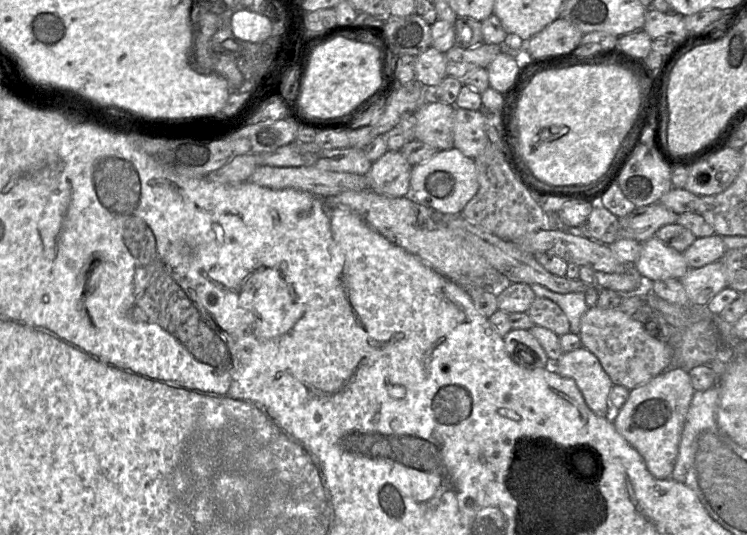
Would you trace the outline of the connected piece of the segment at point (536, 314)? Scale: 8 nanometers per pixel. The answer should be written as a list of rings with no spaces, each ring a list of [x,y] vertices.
[[[537,297],[526,311],[535,325],[545,327],[561,336],[570,332],[568,317],[554,301]]]

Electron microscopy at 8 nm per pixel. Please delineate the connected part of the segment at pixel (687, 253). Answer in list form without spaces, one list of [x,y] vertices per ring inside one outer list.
[[[719,234],[697,238],[688,249],[683,252],[689,268],[701,268],[720,260],[727,251],[727,247]]]

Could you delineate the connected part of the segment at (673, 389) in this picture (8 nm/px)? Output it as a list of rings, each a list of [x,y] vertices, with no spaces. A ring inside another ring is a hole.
[[[670,367],[647,383],[630,390],[624,405],[611,413],[611,421],[617,432],[641,455],[648,471],[656,479],[671,477],[694,391],[688,371]]]

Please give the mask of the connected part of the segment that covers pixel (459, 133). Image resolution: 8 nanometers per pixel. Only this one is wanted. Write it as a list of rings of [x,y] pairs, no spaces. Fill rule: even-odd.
[[[455,107],[453,134],[454,147],[475,160],[488,144],[484,111]]]

